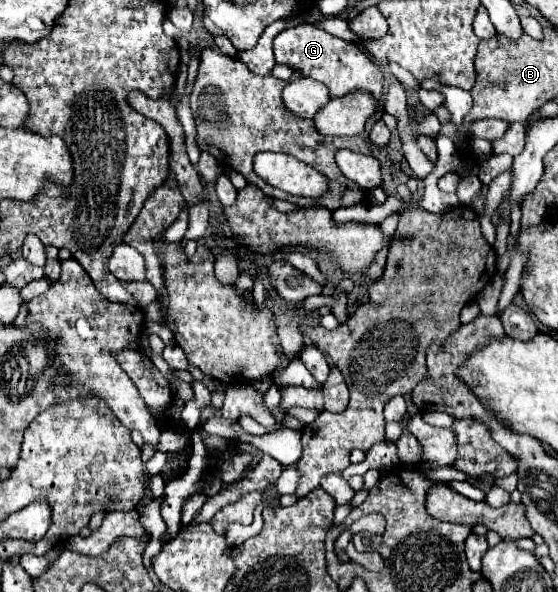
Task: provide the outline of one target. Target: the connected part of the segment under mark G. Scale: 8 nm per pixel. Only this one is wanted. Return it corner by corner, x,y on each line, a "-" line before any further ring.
302,24
280,32
274,38
274,58
276,64
286,64
294,70
304,72
304,76
310,76
326,84
330,88
332,98
344,96
354,90
370,90
376,98
380,98
382,94
384,86
382,70
368,58
368,54
362,52
358,44
332,36
314,24

